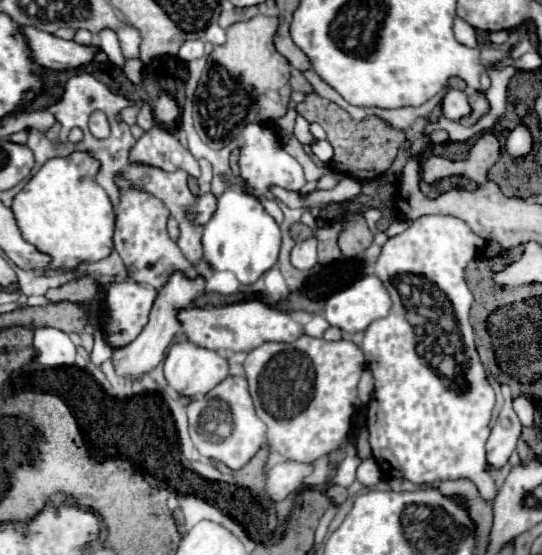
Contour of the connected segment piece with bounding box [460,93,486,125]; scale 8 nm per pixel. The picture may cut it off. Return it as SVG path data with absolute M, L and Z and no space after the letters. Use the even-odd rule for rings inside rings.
M482 93L470 95L470 105L472 105L472 113L460 121L462 125L472 125L472 123L476 123L486 113L486 101L484 101Z

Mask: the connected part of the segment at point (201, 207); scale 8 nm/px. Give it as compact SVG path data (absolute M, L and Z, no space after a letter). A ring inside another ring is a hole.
M206 193L206 195L198 197L196 207L194 207L194 211L192 211L192 215L190 215L190 217L192 217L192 221L194 221L194 223L206 225L206 223L210 221L210 217L214 215L214 211L216 211L216 195Z

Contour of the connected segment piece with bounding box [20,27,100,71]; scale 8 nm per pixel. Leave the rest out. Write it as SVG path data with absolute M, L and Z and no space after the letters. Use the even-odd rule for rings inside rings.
M20 27L26 35L26 41L32 49L32 59L54 71L64 69L78 69L94 61L96 53L100 51L98 45L78 45L74 41L58 39L50 33L42 33L36 27Z

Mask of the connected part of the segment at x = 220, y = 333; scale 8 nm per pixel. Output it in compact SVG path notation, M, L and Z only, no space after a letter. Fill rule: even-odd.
M250 299L240 301L232 305L224 305L218 309L200 309L200 307L188 307L178 313L178 319L182 321L184 335L188 341L214 351L252 351L254 347L276 341L276 343L294 343L300 335L304 335L304 329L298 321L292 319L290 313L280 311L264 303L262 299Z

